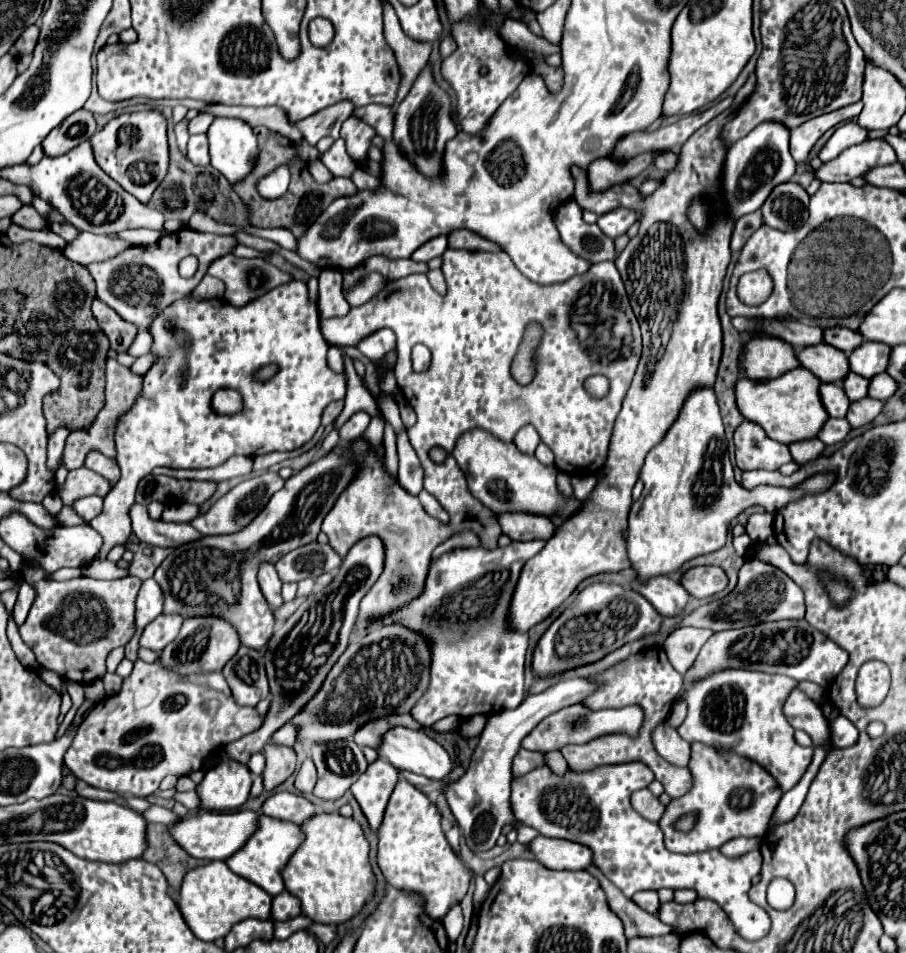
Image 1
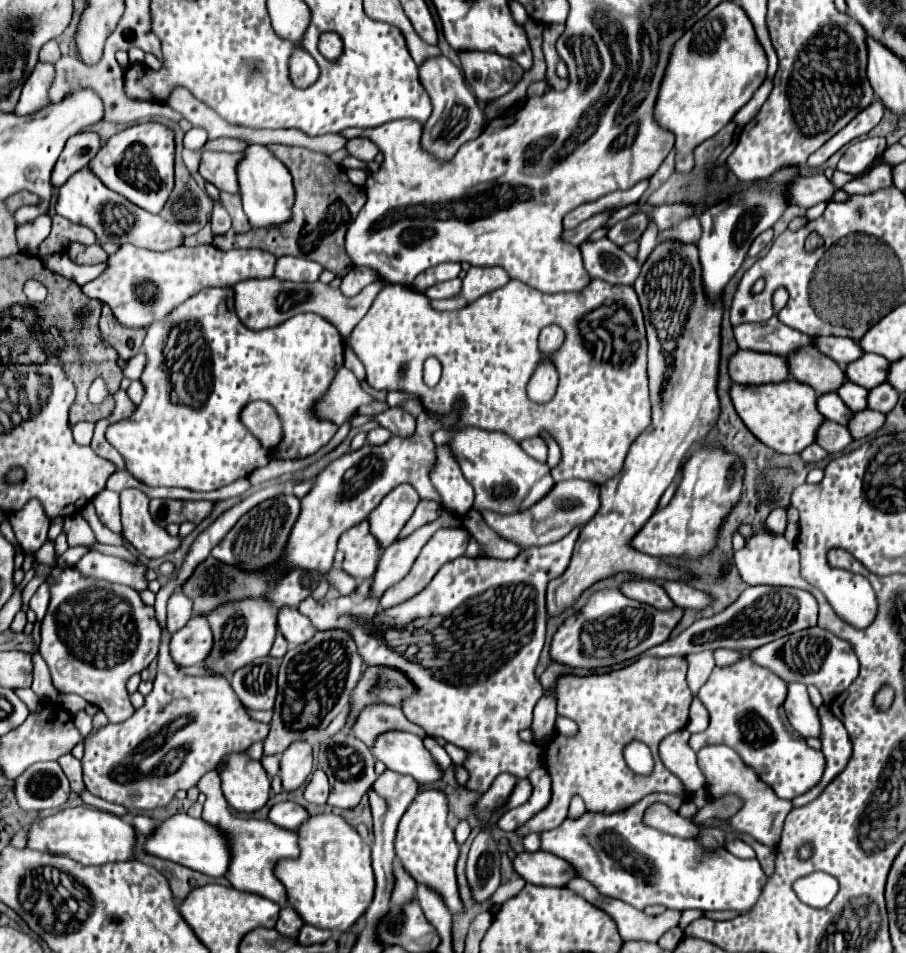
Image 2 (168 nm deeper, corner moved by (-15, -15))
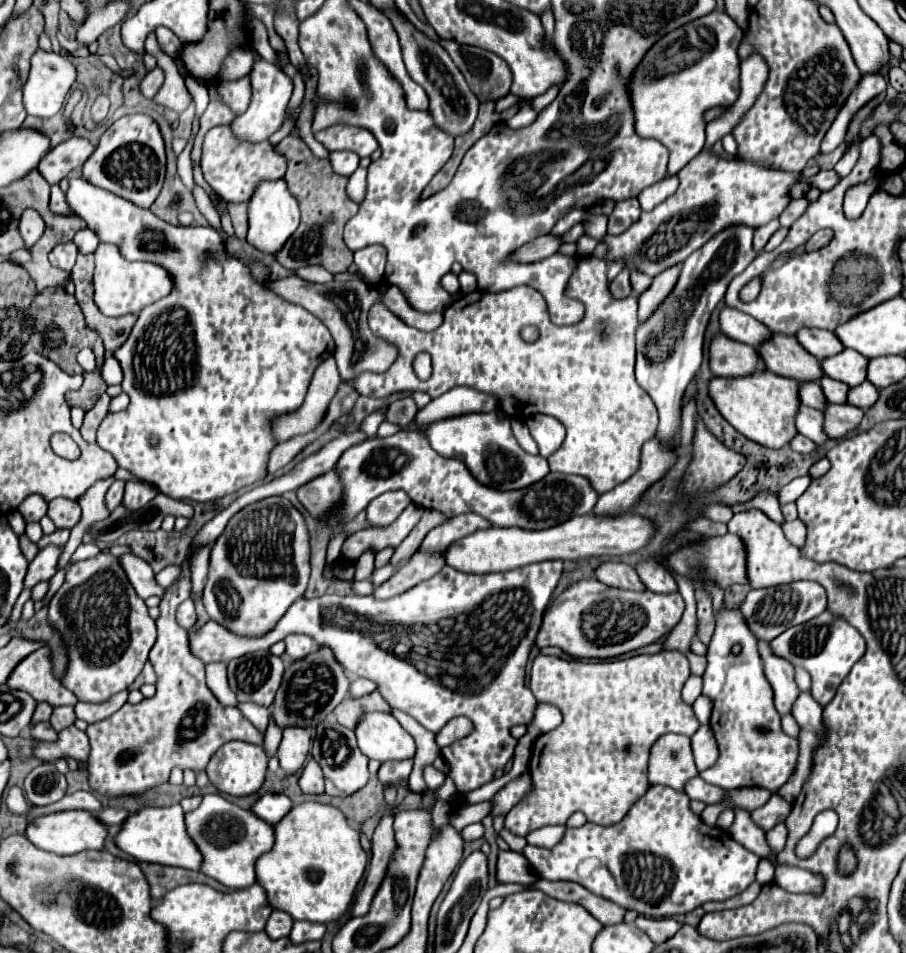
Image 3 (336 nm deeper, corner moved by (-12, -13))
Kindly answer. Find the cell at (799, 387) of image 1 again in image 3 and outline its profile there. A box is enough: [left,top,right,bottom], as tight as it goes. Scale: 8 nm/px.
[709,371,801,449]

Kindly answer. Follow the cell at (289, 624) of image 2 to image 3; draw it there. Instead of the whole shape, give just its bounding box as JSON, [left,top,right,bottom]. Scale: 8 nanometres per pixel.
[285,635,317,661]

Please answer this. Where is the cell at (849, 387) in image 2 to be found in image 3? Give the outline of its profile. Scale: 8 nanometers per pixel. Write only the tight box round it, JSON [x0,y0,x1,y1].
[821,377,849,403]

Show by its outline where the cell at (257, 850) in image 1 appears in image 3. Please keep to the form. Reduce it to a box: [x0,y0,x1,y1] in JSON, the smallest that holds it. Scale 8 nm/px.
[185,793,275,889]

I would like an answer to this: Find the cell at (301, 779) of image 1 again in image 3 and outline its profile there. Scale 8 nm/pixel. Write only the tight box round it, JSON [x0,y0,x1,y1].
[299,761,323,795]

